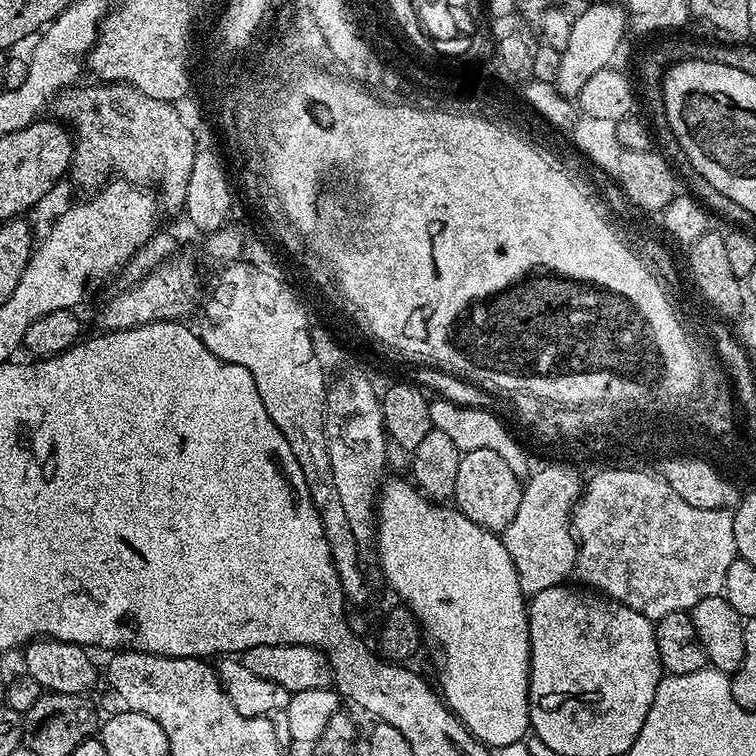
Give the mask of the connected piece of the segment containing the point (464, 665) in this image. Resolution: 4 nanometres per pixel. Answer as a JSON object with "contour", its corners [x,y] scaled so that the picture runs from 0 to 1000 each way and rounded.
{"contour":[[[509,634],[500,657],[495,724],[503,739],[503,757],[529,787],[528,798],[550,813],[563,862],[566,857],[582,898],[585,925],[608,956],[634,983],[651,992],[689,983],[701,968],[698,890],[704,861],[698,802],[680,743],[657,705],[622,690],[602,669],[567,661],[549,639],[536,635]]]}

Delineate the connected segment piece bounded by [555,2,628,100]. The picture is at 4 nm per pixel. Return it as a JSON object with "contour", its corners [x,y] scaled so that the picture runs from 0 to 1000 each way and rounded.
{"contour":[[[791,3],[780,7],[755,28],[751,63],[743,69],[741,90],[734,110],[739,123],[755,132],[763,131],[775,111],[791,93],[806,89],[811,81],[825,48],[829,44],[829,12],[820,4]]]}

